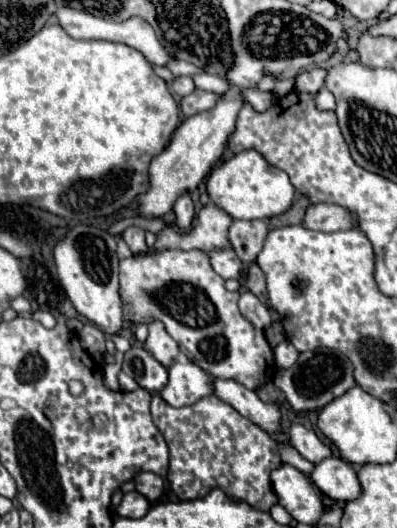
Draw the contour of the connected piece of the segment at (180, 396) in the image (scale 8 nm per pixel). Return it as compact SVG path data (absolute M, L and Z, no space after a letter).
M181 360L181 362L175 362L175 364L169 366L169 382L167 382L167 386L165 386L159 394L161 394L161 398L163 398L167 404L171 404L171 406L175 406L175 408L195 404L199 398L211 394L211 376L205 374L205 372L203 372L197 364L193 364L193 362L183 362L183 360Z

